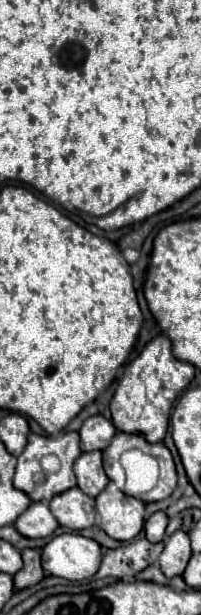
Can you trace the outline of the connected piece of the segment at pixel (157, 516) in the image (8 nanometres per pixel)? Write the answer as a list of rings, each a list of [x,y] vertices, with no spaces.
[[[155,512],[149,516],[145,522],[145,536],[149,542],[161,542],[165,538],[165,528],[167,528],[167,514],[165,512]]]

